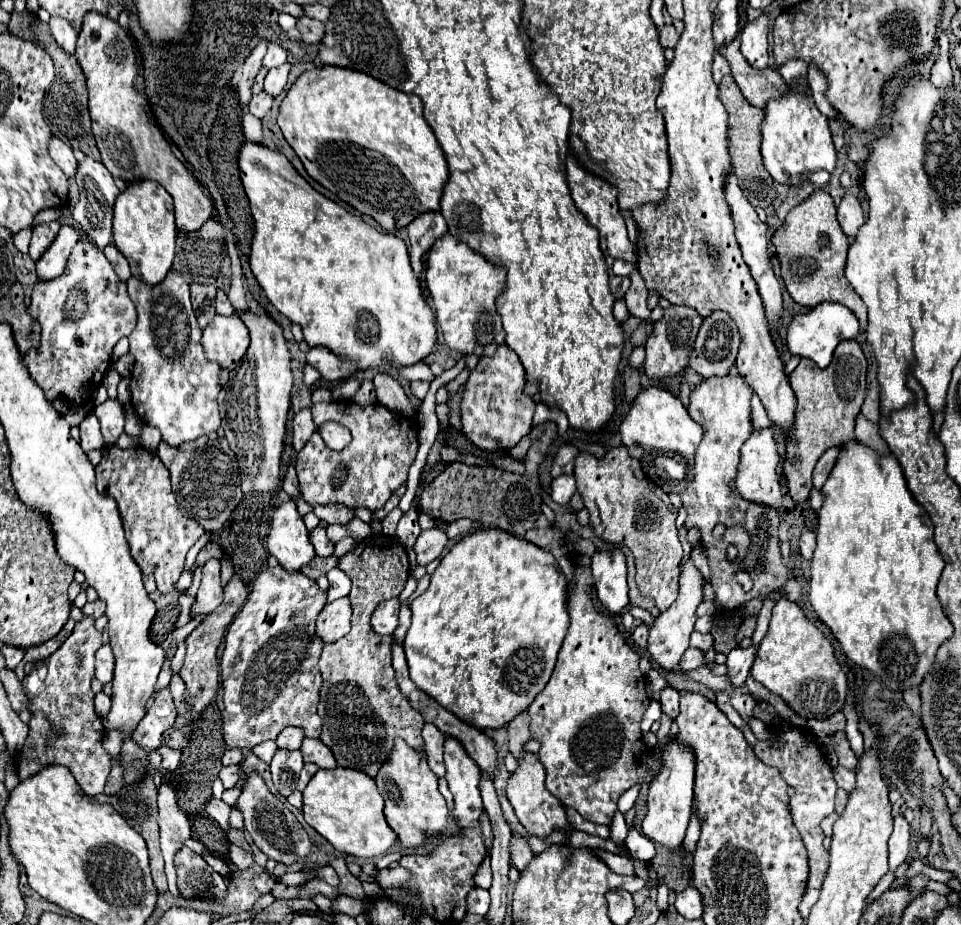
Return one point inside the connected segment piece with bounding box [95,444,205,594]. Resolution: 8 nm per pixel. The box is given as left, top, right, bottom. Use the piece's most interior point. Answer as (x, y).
(159, 536)

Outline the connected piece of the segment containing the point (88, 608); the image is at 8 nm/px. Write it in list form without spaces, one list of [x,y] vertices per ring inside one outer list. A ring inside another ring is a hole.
[[[95,600],[95,602],[87,602],[83,606],[83,614],[87,616],[93,616],[93,618],[99,618],[105,614],[105,604],[101,600]]]

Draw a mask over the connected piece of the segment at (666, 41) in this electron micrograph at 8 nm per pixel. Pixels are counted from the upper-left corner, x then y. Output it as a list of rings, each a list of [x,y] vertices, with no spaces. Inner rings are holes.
[[[665,26],[661,32],[659,32],[659,42],[663,48],[673,48],[677,42],[679,42],[679,34],[675,30],[675,26]]]

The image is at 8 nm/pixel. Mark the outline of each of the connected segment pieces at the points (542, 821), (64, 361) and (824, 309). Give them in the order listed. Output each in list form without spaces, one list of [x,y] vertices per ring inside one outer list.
[[[525,754],[523,760],[519,760],[519,768],[511,774],[509,784],[507,784],[507,798],[511,802],[511,806],[515,808],[515,814],[519,818],[519,822],[525,826],[525,830],[529,832],[529,836],[537,836],[537,838],[547,838],[551,836],[551,832],[559,830],[565,836],[569,836],[569,820],[565,816],[563,804],[551,796],[551,792],[545,788],[543,784],[545,780],[545,770],[537,758],[537,754]]]
[[[77,242],[69,260],[67,268],[61,276],[53,280],[39,280],[31,294],[29,304],[31,316],[37,318],[41,324],[41,344],[37,350],[25,354],[25,364],[29,368],[31,378],[43,388],[49,402],[57,396],[65,396],[73,404],[83,404],[93,396],[95,390],[111,364],[111,352],[119,338],[129,336],[137,324],[135,304],[127,294],[127,284],[117,278],[113,266],[105,258],[105,254],[91,242]]]
[[[823,302],[815,308],[811,308],[807,314],[799,314],[793,318],[793,322],[789,324],[789,330],[787,330],[787,346],[793,354],[811,358],[819,368],[827,368],[837,344],[841,342],[841,334],[843,334],[843,340],[845,338],[853,340],[859,336],[859,332],[861,332],[861,324],[849,308],[835,304],[835,302]]]

